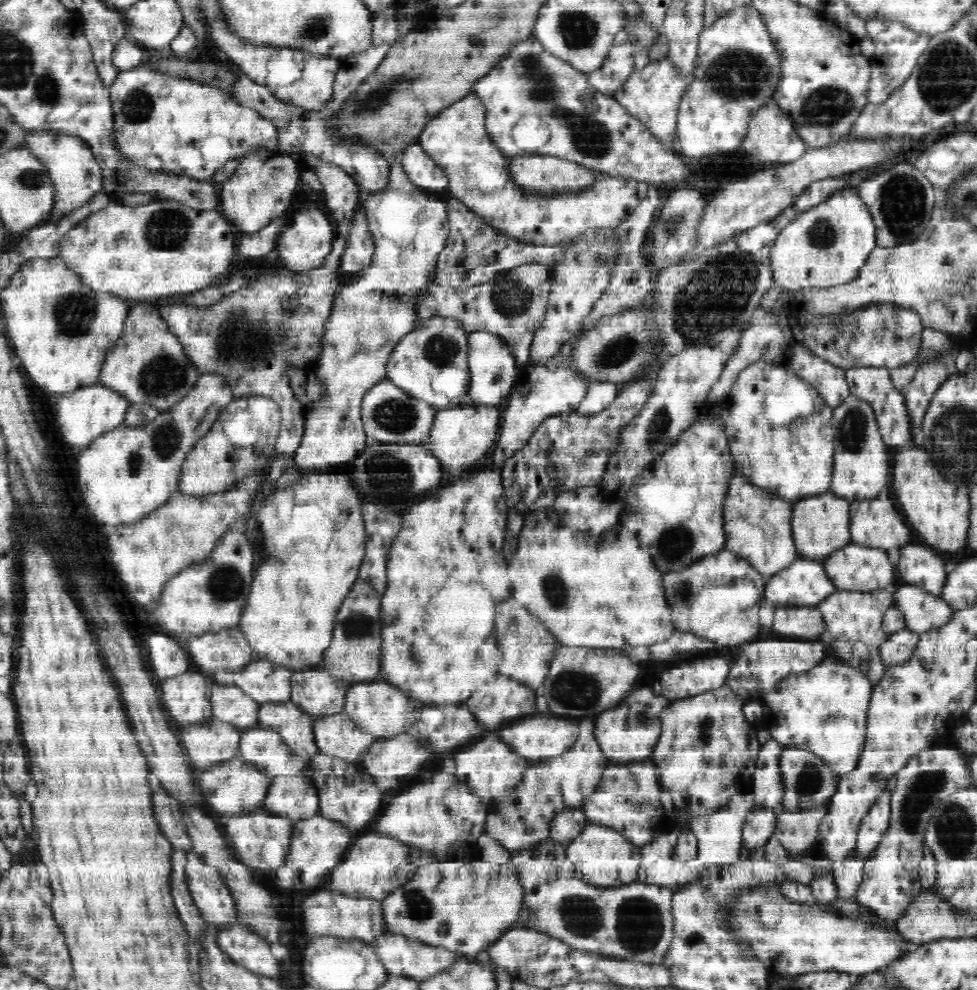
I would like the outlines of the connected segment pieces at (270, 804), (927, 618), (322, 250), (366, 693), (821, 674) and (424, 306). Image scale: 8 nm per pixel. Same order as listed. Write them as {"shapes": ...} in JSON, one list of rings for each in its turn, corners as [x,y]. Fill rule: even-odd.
{"shapes":[[[[278,775],[271,779],[264,806],[269,813],[284,815],[292,822],[306,820],[319,813],[318,790],[304,776]]],[[[900,584],[893,592],[893,604],[906,621],[906,629],[925,633],[946,624],[955,613],[950,605],[926,589],[912,584]]],[[[319,205],[296,206],[288,224],[281,230],[278,240],[278,254],[287,270],[309,271],[322,266],[334,244],[334,224],[330,223]]],[[[386,682],[354,683],[346,693],[343,712],[354,721],[354,724],[375,737],[389,738],[400,734],[400,732],[406,732],[408,712],[416,710],[414,702],[416,700],[408,698],[406,692],[402,692],[396,686],[390,686]]],[[[823,660],[808,672],[783,678],[762,698],[772,715],[768,730],[772,740],[814,753],[840,778],[852,772],[865,747],[867,712],[873,693],[869,677],[842,660]]],[[[530,262],[500,271],[488,282],[467,289],[452,288],[452,292],[448,292],[438,285],[436,306],[432,304],[432,298],[422,296],[422,290],[414,296],[417,298],[417,313],[422,319],[430,319],[430,316],[457,319],[468,334],[485,331],[496,335],[510,347],[512,355],[516,358],[517,368],[520,369],[529,364],[534,334],[540,328],[549,308],[551,271],[546,266]]]]}

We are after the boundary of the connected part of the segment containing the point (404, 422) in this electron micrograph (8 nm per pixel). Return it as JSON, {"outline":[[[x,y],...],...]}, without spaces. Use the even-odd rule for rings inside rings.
{"outline":[[[382,378],[366,391],[362,399],[361,419],[367,434],[365,446],[373,447],[377,443],[420,444],[429,440],[437,412],[432,404],[412,396],[392,380]]]}

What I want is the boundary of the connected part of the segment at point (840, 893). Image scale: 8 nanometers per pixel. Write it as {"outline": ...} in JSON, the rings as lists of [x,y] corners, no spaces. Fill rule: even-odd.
{"outline":[[[853,853],[849,858],[833,864],[831,874],[837,884],[837,898],[855,900],[855,892],[863,880],[864,863]]]}

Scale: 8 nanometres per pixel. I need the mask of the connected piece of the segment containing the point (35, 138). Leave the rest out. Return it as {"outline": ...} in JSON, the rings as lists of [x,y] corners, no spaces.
{"outline":[[[58,131],[32,132],[26,134],[25,144],[46,167],[54,185],[54,208],[50,210],[47,222],[57,222],[70,211],[84,206],[97,192],[104,191],[101,165],[94,158],[91,147],[80,137]]]}

